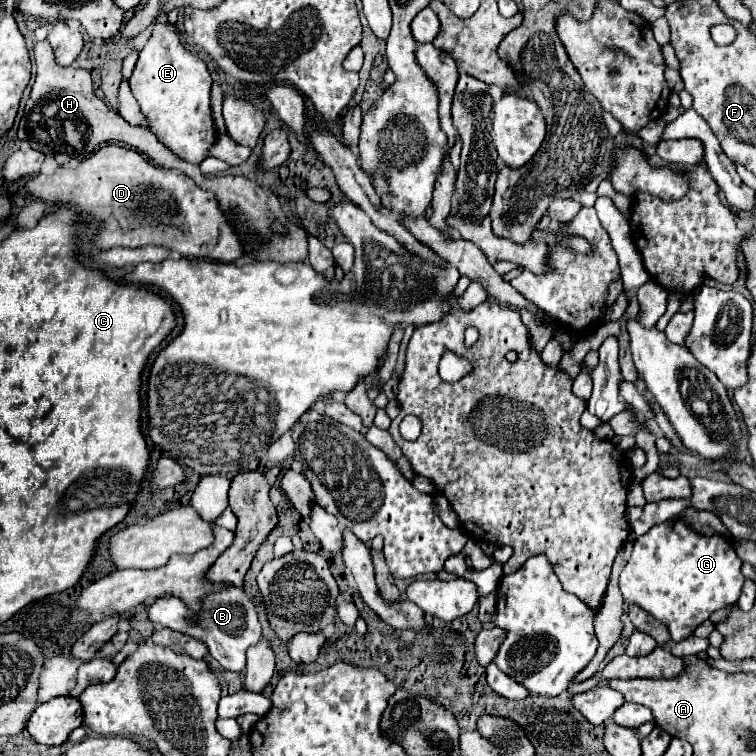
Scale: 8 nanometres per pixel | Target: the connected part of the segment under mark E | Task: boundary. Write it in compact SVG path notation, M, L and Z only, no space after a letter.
M159 14L155 18L151 38L139 52L129 84L141 112L149 120L153 134L157 134L161 142L179 158L191 164L203 162L217 138L209 108L209 90L213 80L205 62L185 50L179 40L179 30L167 20L167 14Z

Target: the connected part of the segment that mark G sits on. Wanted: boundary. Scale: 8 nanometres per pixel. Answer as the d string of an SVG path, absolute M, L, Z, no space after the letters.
M673 518L637 538L627 570L621 572L619 588L625 602L639 604L669 628L673 640L683 640L715 610L737 604L745 584L741 564L731 538L699 534L685 520Z

